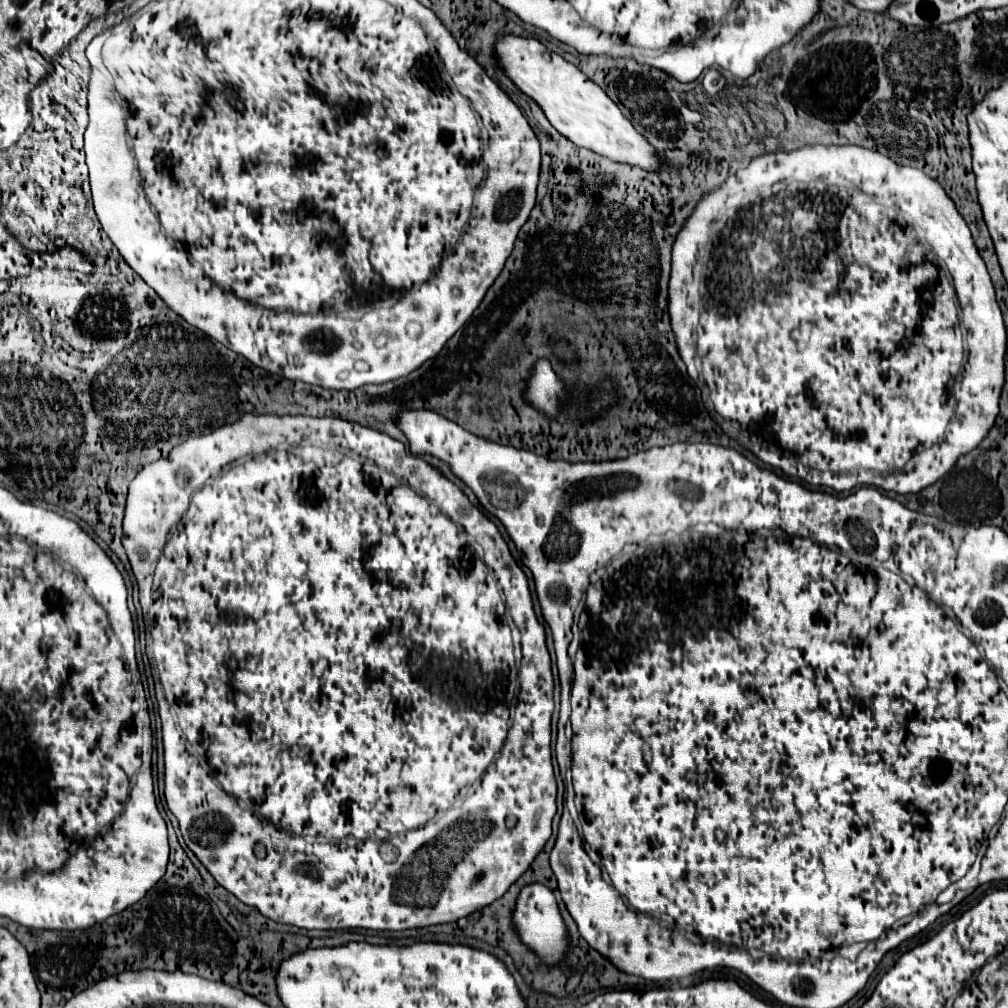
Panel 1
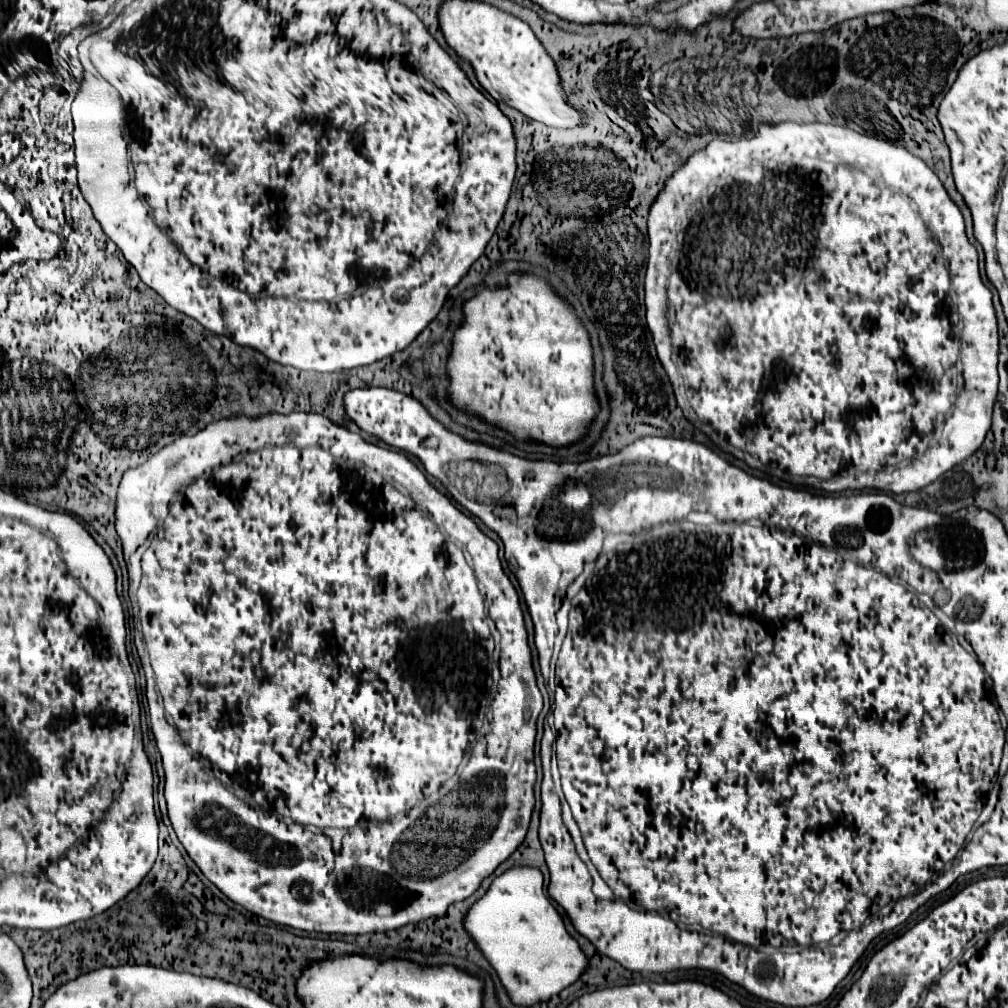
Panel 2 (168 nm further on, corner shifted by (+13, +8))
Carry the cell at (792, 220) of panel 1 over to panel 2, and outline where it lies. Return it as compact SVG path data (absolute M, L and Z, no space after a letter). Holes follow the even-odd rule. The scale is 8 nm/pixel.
M778 123L778 125L762 125L760 131L750 137L750 139L738 139L738 141L722 141L716 139L712 141L706 149L694 153L686 165L676 169L676 173L666 181L666 187L660 191L658 199L654 201L648 217L648 235L650 235L650 259L648 259L648 269L646 269L646 311L648 311L648 327L654 337L654 345L658 351L658 357L672 381L672 385L682 387L688 399L690 409L696 413L700 419L700 427L714 439L714 443L722 451L730 451L736 457L738 449L748 453L746 457L740 457L742 461L748 461L750 467L770 471L770 465L776 465L788 473L800 475L800 477L818 477L820 481L830 481L830 491L844 491L844 489L884 489L892 491L896 495L900 493L910 493L916 489L926 487L930 481L952 469L954 465L962 463L966 457L970 457L984 441L988 429L990 429L990 417L992 417L992 407L996 401L998 393L998 325L996 325L996 315L992 307L992 293L990 289L982 283L980 271L978 271L978 255L974 245L968 241L964 233L964 221L960 209L954 205L954 201L948 197L946 189L938 181L932 169L928 165L908 153L904 147L896 147L888 141L874 139L860 135L852 129L836 127L836 125L824 125L824 123L810 123L810 125L798 125L798 123ZM664 283L668 283L668 319L664 319ZM956 363L962 363L962 387L958 387L958 367Z

